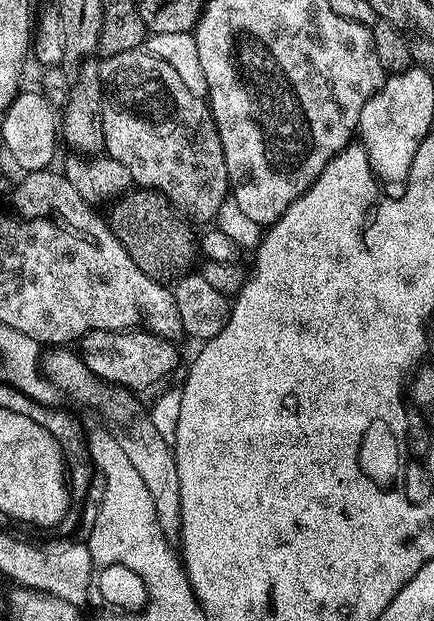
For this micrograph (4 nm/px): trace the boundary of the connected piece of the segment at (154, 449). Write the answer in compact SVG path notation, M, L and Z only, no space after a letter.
M52 346L43 353L42 372L48 381L59 388L65 397L73 396L80 404L93 408L109 425L117 424L114 435L117 442L130 458L134 470L142 477L146 490L150 490L150 498L154 498L154 510L158 514L158 522L165 536L179 537L180 534L180 491L178 490L178 466L176 454L169 437L158 430L151 415L136 401L137 393L119 384L109 383L96 376L87 368L75 351L64 346Z

